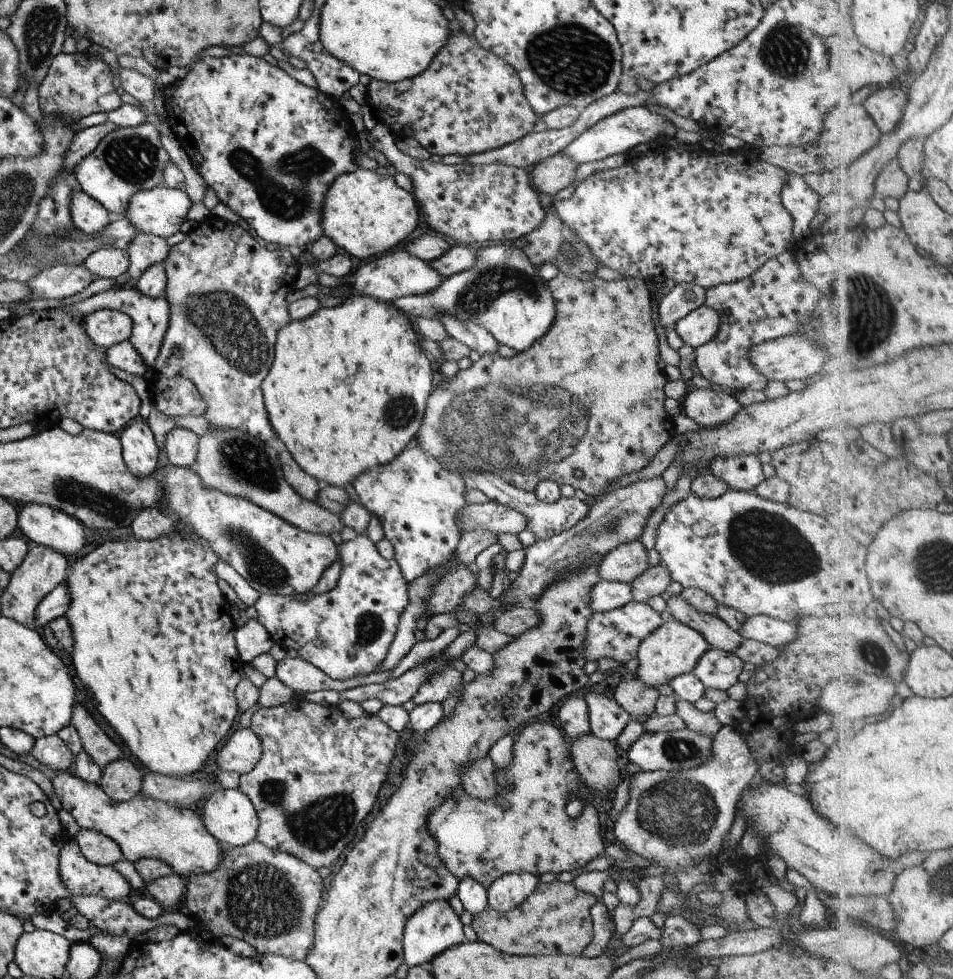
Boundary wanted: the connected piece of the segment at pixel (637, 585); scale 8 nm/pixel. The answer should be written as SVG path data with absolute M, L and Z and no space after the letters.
M651 566L629 583L631 586L631 601L646 602L649 598L660 596L671 582L667 568Z

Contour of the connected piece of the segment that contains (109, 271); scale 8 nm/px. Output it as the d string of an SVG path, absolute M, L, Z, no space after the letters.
M97 249L89 253L82 265L93 278L117 278L127 272L129 266L128 252L125 249Z

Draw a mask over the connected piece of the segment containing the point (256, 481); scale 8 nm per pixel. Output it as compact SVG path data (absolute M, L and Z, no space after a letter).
M214 428L197 438L197 454L191 470L197 474L201 486L219 490L225 496L245 498L299 530L325 534L328 537L343 530L344 524L339 517L320 508L316 502L303 500L287 484L279 466L277 452L267 442L251 438L249 433L237 428Z

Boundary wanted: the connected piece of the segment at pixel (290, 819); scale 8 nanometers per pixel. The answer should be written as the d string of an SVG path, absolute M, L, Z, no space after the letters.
M298 695L298 697L289 700L289 702L285 702L285 704L273 707L261 707L255 710L255 712L251 714L248 728L259 738L262 748L261 758L259 758L259 762L255 764L253 770L250 770L246 775L239 775L238 789L251 801L255 809L258 818L256 839L261 842L262 845L267 845L269 850L278 850L279 852L293 855L316 870L335 864L337 858L339 858L339 854L343 852L343 848L351 842L355 830L357 830L357 824L359 824L359 822L369 814L371 808L373 808L373 802L375 802L375 798L377 798L377 790L381 788L381 784L383 784L385 776L387 776L389 764L393 758L395 744L397 744L398 740L397 734L385 726L375 715L370 716L365 714L365 716L356 718L345 718L337 706L325 707L317 705L304 699L303 695Z

